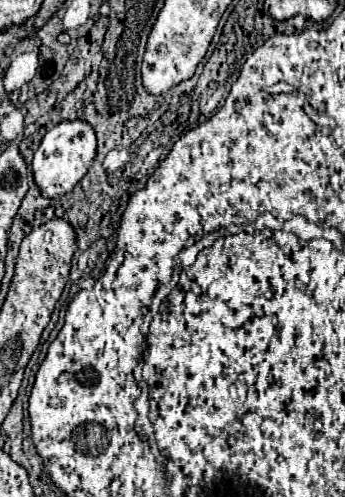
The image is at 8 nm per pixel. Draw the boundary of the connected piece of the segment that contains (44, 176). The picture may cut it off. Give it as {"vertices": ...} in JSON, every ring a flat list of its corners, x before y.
{"vertices":[[74,119,74,121,62,121,56,127,52,127,38,151,34,153,34,161,32,161,32,171,34,171,34,181,40,187,40,193,44,197,56,199,66,195,68,191,74,189,74,185,88,173,94,157,96,157,96,133,92,129,90,123,82,121,82,119]]}

